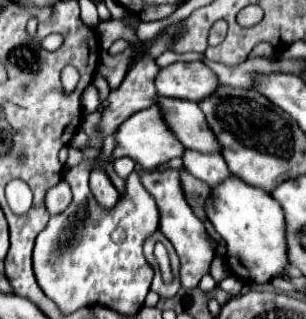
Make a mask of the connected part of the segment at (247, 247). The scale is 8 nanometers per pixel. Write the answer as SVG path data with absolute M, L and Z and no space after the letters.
M230 177L222 185L212 189L214 203L214 229L226 241L226 263L230 273L240 279L254 281L256 285L268 285L270 281L286 273L288 263L288 243L284 243L284 209L272 195L260 191L258 187L248 187L248 183Z

